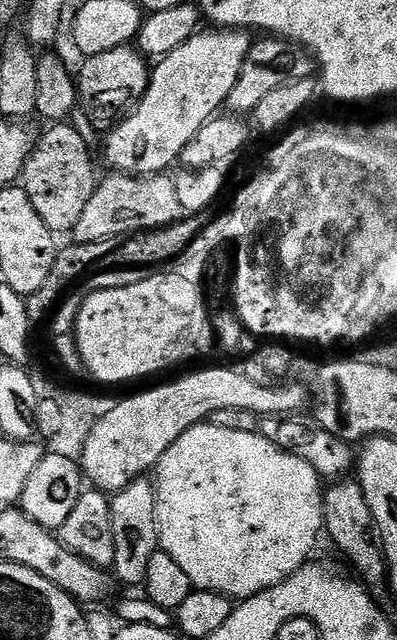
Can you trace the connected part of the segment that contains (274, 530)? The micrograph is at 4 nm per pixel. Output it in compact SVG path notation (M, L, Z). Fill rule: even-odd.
M204 422L204 423L202 423L202 424L194 424L194 426L192 426L192 428L190 428L190 429L189 429L189 430L185 430L185 434L181 434L181 438L177 438L177 442L173 442L173 446L169 446L169 450L165 450L165 454L164 454L164 455L163 455L163 457L161 457L161 458L160 458L160 460L159 460L159 463L158 463L158 464L156 464L156 465L155 465L155 467L154 467L154 469L153 469L153 483L154 483L154 486L155 486L155 501L156 501L156 502L157 502L157 534L158 534L158 535L159 535L159 546L160 546L160 549L161 549L161 551L163 551L163 552L164 552L164 553L165 553L165 554L169 554L169 558L173 558L173 562L177 562L177 566L181 566L181 570L185 570L185 575L186 575L186 576L188 576L188 578L189 578L189 582L190 582L190 583L191 583L191 587L192 587L192 589L195 589L195 590L198 590L198 591L201 591L201 592L215 592L215 593L216 593L216 594L217 594L217 595L218 595L218 596L230 596L230 597L231 597L231 599L232 599L232 601L235 601L235 602L242 602L242 601L244 601L244 600L248 600L248 599L249 599L249 598L253 598L253 597L254 597L254 596L256 596L256 595L257 595L257 594L261 594L261 593L262 593L262 592L264 592L264 591L265 591L265 590L269 590L269 589L270 589L270 588L272 588L272 587L273 587L273 586L277 586L277 585L278 585L278 584L280 584L280 582L282 582L282 580L284 580L284 579L285 579L285 578L289 578L289 577L290 577L290 576L292 576L292 574L293 574L293 573L295 573L295 571L297 571L297 570L298 570L298 569L299 569L299 568L300 568L300 567L301 567L301 565L302 565L302 564L305 564L305 563L308 563L308 561L310 561L310 560L311 560L311 559L312 559L312 556L311 556L311 551L313 551L313 550L314 550L314 548L315 548L315 543L317 543L317 542L318 542L318 540L319 540L319 536L320 536L320 540L321 540L321 533L322 533L322 532L323 532L323 531L324 531L324 526L323 526L323 494L324 494L324 491L325 491L325 488L324 488L324 485L323 485L323 484L322 484L322 483L321 483L321 477L320 477L320 476L319 476L319 475L317 475L317 473L315 473L315 471L314 471L314 470L313 470L313 466L309 466L309 462L305 462L305 461L304 461L304 460L302 460L302 459L301 459L301 458L297 458L297 457L296 457L296 456L294 456L294 455L293 455L293 454L292 454L292 453L291 453L291 452L287 452L287 451L286 451L286 450L284 450L284 448L278 448L278 447L277 447L277 446L276 446L276 445L275 445L275 444L274 444L274 443L273 443L273 442L269 442L269 441L268 441L268 440L266 440L266 438L265 438L265 437L264 437L264 436L262 436L262 435L261 435L261 434L260 434L260 433L259 433L259 432L242 432L242 431L241 431L241 430L224 430L224 429L223 429L223 427L222 427L222 426L217 426L217 425L216 425L216 424L212 424L212 423L210 423L210 422Z

